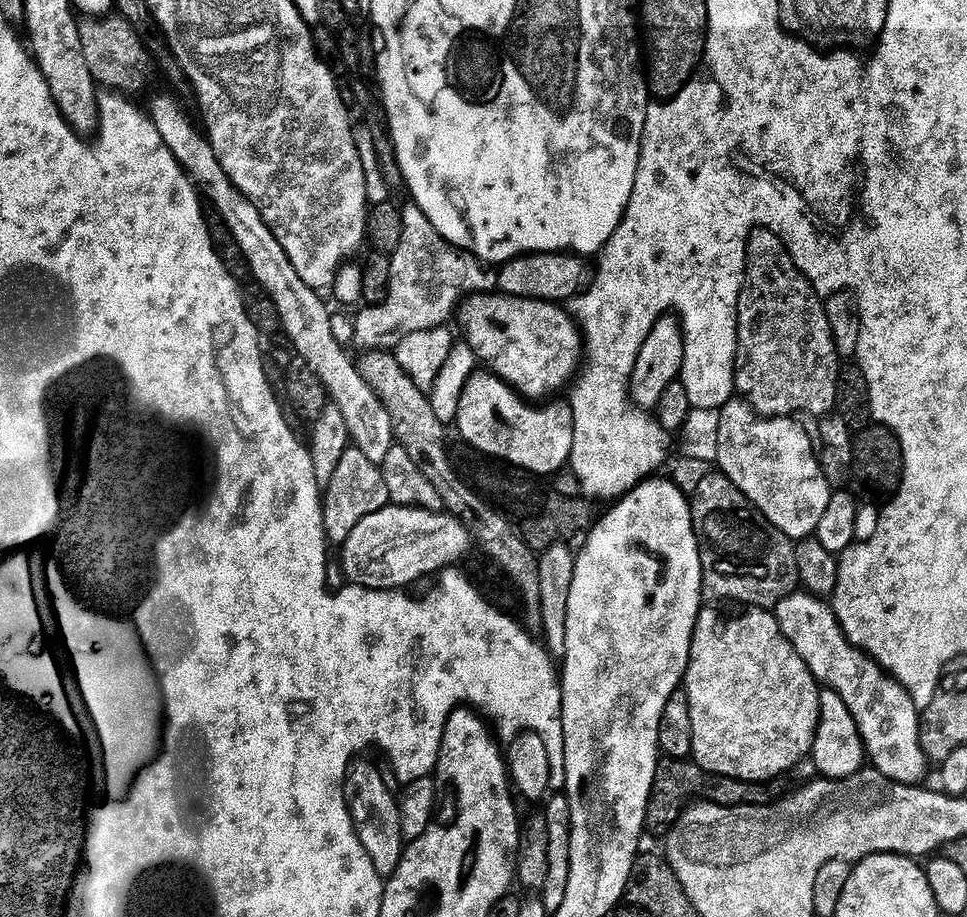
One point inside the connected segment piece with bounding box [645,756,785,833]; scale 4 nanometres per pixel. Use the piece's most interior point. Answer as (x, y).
(676, 781)

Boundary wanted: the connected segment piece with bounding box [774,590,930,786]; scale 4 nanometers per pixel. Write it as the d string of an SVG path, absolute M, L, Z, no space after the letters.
M803 590L791 592L786 598L782 598L782 602L778 602L774 615L782 634L792 643L794 650L806 662L813 676L818 675L818 670L824 670L824 672L830 670L832 689L841 698L846 698L846 706L850 714L854 714L854 722L860 731L860 739L864 742L864 751L871 767L899 784L919 785L923 781L920 779L928 772L930 761L928 755L924 753L924 748L920 745L922 712L912 701L911 694L894 677L888 675L868 653L853 644L840 631L835 612L821 597L812 596Z

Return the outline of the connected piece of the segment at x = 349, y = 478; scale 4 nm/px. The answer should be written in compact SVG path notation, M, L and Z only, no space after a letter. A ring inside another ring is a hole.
M350 446L330 482L323 489L324 502L324 535L327 536L329 545L343 546L346 538L350 538L350 530L366 518L366 514L374 514L378 510L388 507L390 503L386 482L383 478L381 467L374 465L362 454L360 449Z

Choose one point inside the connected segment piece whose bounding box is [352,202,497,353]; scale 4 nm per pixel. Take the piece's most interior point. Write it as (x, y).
(429, 278)

